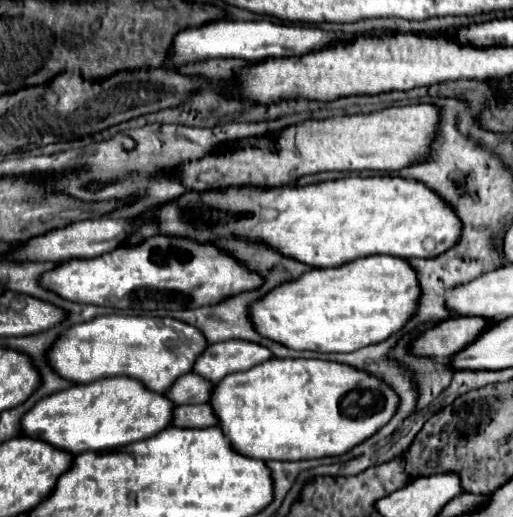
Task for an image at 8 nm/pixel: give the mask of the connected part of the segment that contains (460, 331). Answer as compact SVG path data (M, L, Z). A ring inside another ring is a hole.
M454 317L440 321L414 341L412 351L416 355L428 357L456 355L456 351L468 347L468 343L472 343L472 339L478 339L480 331L484 331L484 327L492 323L492 319L484 317Z

